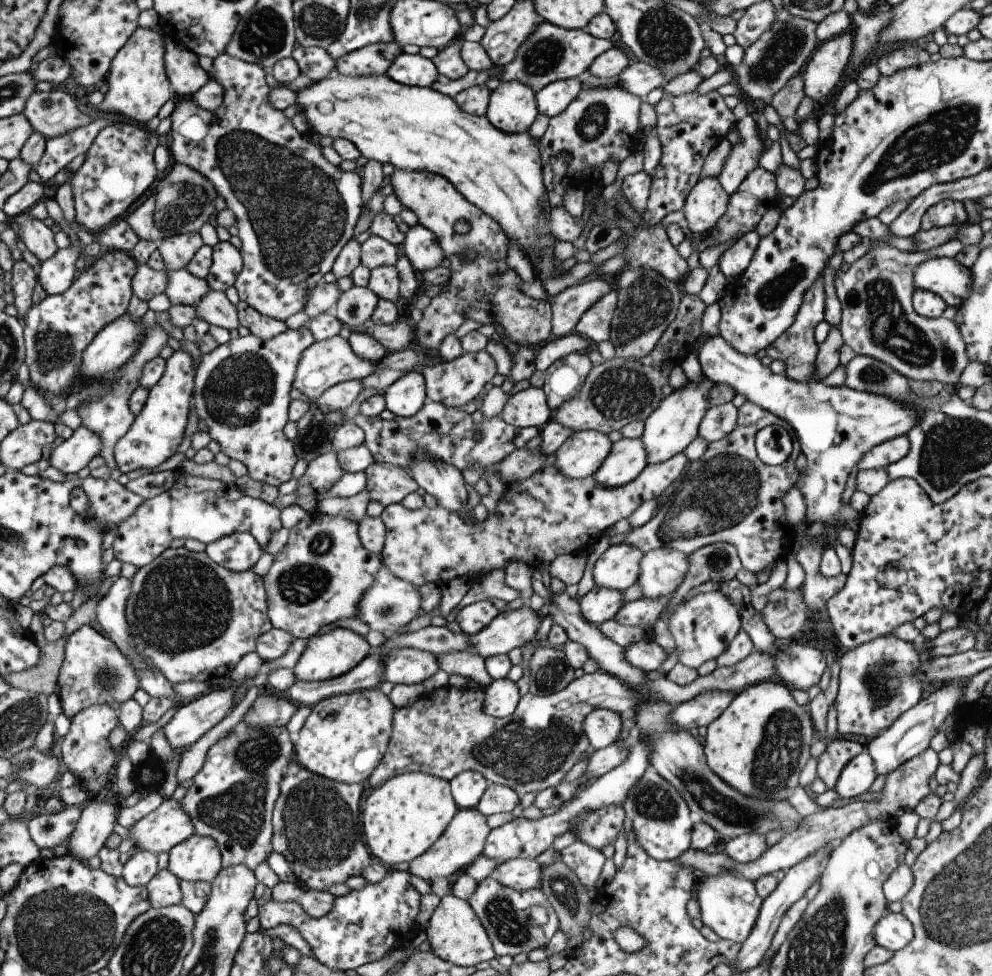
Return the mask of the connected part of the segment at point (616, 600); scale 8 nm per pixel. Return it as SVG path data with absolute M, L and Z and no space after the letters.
M593 585L591 590L579 598L578 605L583 618L597 626L611 619L623 605L622 591Z

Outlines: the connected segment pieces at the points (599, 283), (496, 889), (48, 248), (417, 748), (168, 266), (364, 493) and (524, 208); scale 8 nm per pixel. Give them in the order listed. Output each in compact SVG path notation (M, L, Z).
M595 277L584 279L557 293L553 302L549 302L552 312L551 339L573 333L577 319L610 290L608 282Z
M490 876L478 881L466 900L489 937L495 957L527 954L534 948L543 948L558 929L558 918L553 907L539 888L513 890L500 885Z
M25 212L17 215L14 222L19 226L17 237L40 263L55 254L57 246L53 241L54 233L42 221L32 219Z
M755 649L734 665L728 667L716 666L713 672L705 676L697 676L693 682L682 687L666 678L652 680L645 687L632 689L609 673L596 670L593 673L583 673L579 677L574 677L559 692L547 696L534 695L529 692L524 694L520 697L515 710L504 717L492 717L482 711L484 688L469 689L464 686L457 689L447 684L437 690L425 692L423 696L410 705L400 709L394 708L392 731L386 744L386 751L367 779L370 785L375 788L383 784L388 778L411 771L432 774L446 781L450 781L460 772L475 771L483 775L489 784L505 785L514 790L519 797L527 793L537 793L547 787L554 787L561 783L569 769L585 754L585 749L589 746L589 743L582 731L582 722L586 714L589 714L593 709L609 709L623 715L632 716L636 704L645 693L662 698L675 707L683 701L691 700L691 698L707 689L711 692L713 689L717 689L718 691L738 693L753 683L775 679L774 673L774 656L771 653L759 652Z
M198 232L169 235L156 243L166 271L184 269L203 241Z
M363 487L361 492L349 498L326 498L317 501L315 510L329 516L342 516L358 523L365 515L365 506L370 501L368 490Z
M335 70L330 72L330 75L324 79L315 81L311 85L301 88L295 92L295 102L300 109L299 112L302 112L302 115L307 121L309 132L315 132L321 136L329 136L329 138L348 140L355 145L355 148L358 148L358 151L362 156L367 158L367 160L376 160L381 164L389 162L392 164L395 169L399 170L426 170L431 174L436 174L442 177L445 177L456 189L461 196L467 202L473 204L482 210L489 218L492 218L500 227L501 230L505 233L505 236L511 239L514 243L517 243L522 248L522 253L528 258L530 266L532 268L535 265L538 268L538 278L539 280L547 280L550 278L560 277L561 275L551 276L553 272L553 263L558 264L561 261L558 261L553 258L553 238L548 231L548 210L549 207L543 208L540 210L537 207L537 204L541 202L541 194L544 192L544 186L542 181L541 174L541 165L540 165L540 154L538 148L538 142L534 141L529 135L528 132L517 133L517 134L507 134L497 130L494 126L491 126L491 123L487 120L487 117L477 115L472 115L469 113L464 113L456 104L453 102L451 97L445 96L440 92L434 91L429 87L418 87L418 86L407 86L395 81L392 81L386 74L383 75L365 75L365 76L343 76L337 73Z

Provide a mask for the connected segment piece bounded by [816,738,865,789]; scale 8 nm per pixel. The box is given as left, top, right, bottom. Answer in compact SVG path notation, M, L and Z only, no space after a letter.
M829 740L825 750L816 760L817 778L827 789L832 789L841 769L863 750L865 746L851 740Z

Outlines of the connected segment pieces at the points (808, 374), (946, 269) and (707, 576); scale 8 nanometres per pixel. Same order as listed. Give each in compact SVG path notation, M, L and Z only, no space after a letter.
M822 278L817 279L803 295L799 310L795 315L794 321L783 334L779 335L769 346L764 348L765 354L771 360L779 360L783 362L783 374L794 380L795 382L802 383L812 380L814 373L814 360L818 351L818 344L814 339L814 328L818 322L823 320L824 311L824 292L822 287Z
M935 257L920 262L914 270L914 290L937 294L946 306L958 309L972 287L971 271L953 257Z
M711 543L687 555L689 566L681 584L672 592L672 599L664 610L680 602L680 600L698 584L707 580L720 583L732 579L742 567L736 550L729 543Z

